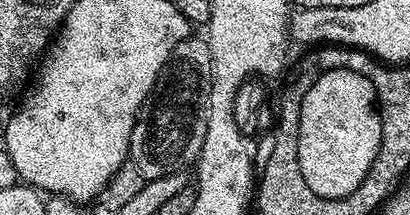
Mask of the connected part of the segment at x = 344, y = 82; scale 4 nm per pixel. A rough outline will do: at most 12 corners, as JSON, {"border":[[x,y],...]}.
{"border":[[319,72],[298,165],[318,197],[354,193],[381,141],[371,81]]}

